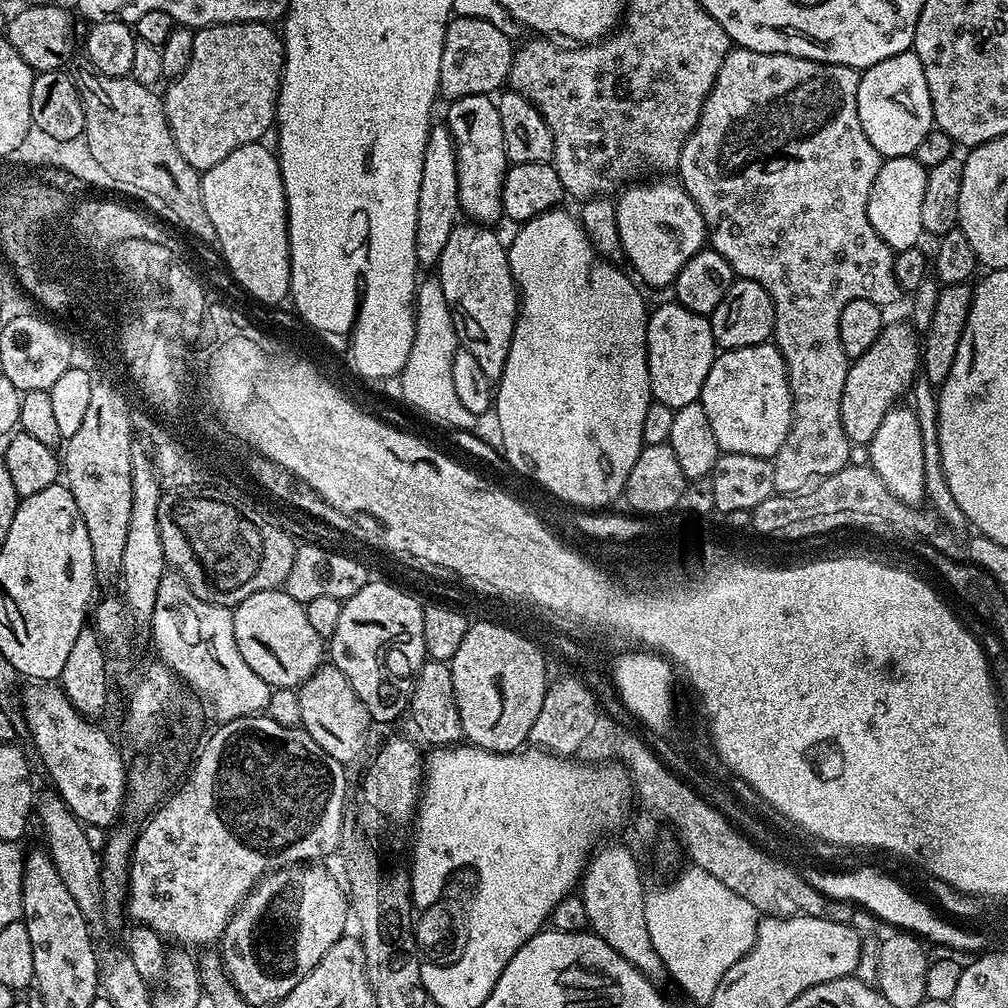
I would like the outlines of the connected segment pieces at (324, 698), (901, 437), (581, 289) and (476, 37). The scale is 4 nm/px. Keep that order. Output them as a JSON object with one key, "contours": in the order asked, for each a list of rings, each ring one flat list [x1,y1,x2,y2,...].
{"contours":[[[330,662,325,663,306,683,300,685,298,691,302,709,299,727,305,728,310,738,314,738,314,742,330,754,330,758,351,762,367,746,368,731,374,728,374,721,366,710,366,702,362,702,362,698,354,694,354,686,346,682,346,674]],[[894,406,886,414,886,418,882,418,882,426,878,426,878,430,874,430,874,438,866,445,868,452,868,464,878,474,886,488,899,501,912,507,917,507,925,501,925,462,923,461,922,450,922,430,918,430,918,418,913,414,911,407]],[[563,207,551,208,519,225,520,233,507,245,510,270,519,289,519,316,513,330,513,341,510,342,509,357,506,358,505,369,494,388,494,408,498,412,502,425,502,456,508,459,518,471,532,480,537,480,545,493,551,494,576,510,604,510,615,500,621,499,626,478,630,470,634,470,634,462,640,449,644,447,642,438,642,421,646,419,646,410,654,403,650,390,650,374,648,373,648,329,649,305,644,305,644,296,636,289,637,281,627,271,615,268,611,259,605,258,596,251,592,239,575,215,563,212]],[[453,15,448,22,442,46,439,95,443,99,445,96,445,101,451,102,467,96,499,93,507,85,513,51,513,37,498,30,490,22,483,21,482,18]]]}

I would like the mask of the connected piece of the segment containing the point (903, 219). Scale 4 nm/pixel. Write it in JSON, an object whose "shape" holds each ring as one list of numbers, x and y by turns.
{"shape":[[911,155,887,157,878,170,878,178,874,178,866,214,878,238,882,238,882,242,886,242,893,253,917,247,921,243,920,236,925,235,922,226,922,198,926,198,927,177,928,169,916,160,915,155]]}

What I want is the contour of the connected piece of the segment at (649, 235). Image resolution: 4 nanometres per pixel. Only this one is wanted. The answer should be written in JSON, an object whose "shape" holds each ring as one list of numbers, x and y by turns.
{"shape":[[672,178,656,179,660,180,625,187,615,205,623,259,632,263,631,271,641,281,644,279,652,288,664,288,667,284,668,287,675,285,682,266,705,247,708,227,702,218,702,210,698,210,683,184]]}

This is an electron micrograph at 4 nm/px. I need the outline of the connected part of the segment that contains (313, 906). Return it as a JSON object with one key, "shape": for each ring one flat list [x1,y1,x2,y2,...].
{"shape":[[293,866,291,868,280,868,277,872,268,873,268,875,264,876,255,884,255,886,253,886,252,891,249,892,247,898,240,903,239,908,236,909,236,913,232,915,230,922,226,926,222,941,222,947,224,947,224,952,222,951,223,969,228,973,233,985,237,988,238,994,253,1006,259,1006,259,1004,272,1006,276,1001,290,994,290,992,298,986,298,982,302,981,302,978,314,970,314,966,317,966,318,962,321,961,322,954,326,954,326,950,330,950,330,946,334,946,334,942,338,942,349,931,349,897,346,895,345,889,342,887,341,881,339,884,339,882,336,881,326,869,320,867,324,866]]}

